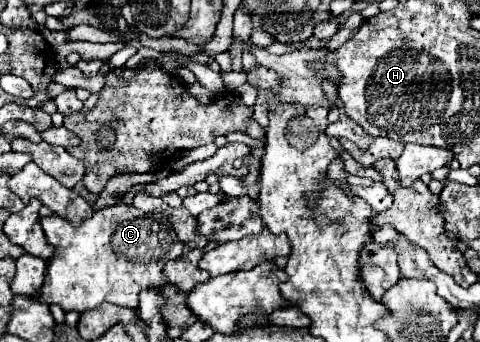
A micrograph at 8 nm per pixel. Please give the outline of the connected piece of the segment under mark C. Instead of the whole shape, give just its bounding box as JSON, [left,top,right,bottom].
[38,204,182,312]

